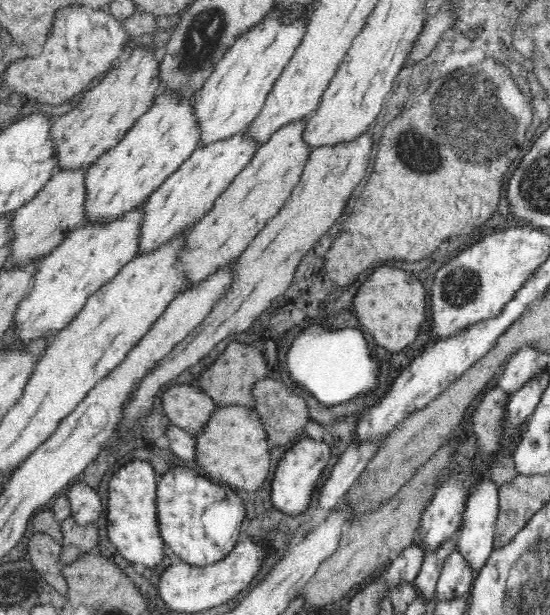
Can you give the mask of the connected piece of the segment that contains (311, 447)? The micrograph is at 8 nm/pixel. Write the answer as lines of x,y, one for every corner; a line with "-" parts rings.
312,438
301,439
289,451
285,451
285,455
279,459
279,463
275,467
275,473
273,473
275,479
271,481
271,501
275,508
292,516
304,512
317,487
316,481
321,477
329,459
331,459
329,447

